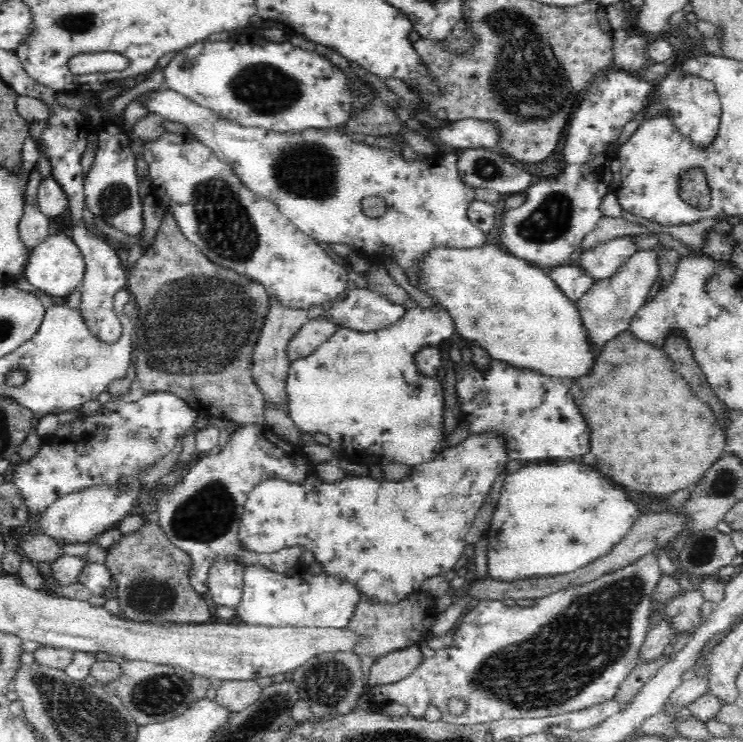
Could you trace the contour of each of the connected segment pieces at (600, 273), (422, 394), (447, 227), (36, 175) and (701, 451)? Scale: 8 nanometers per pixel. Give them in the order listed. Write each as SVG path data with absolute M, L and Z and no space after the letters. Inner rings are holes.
M632 235L618 236L614 240L582 252L576 263L582 265L594 279L599 281L610 278L630 256L638 251L637 242Z
M440 305L430 308L410 308L396 324L372 332L340 327L324 344L302 359L291 361L286 376L287 414L300 432L322 432L341 445L344 458L355 463L372 463L380 468L390 462L409 467L434 460L441 450L449 447L442 436L444 420L444 390L435 376L424 376L413 356L421 348L441 345L456 333L456 323Z
M164 87L159 88L157 91L148 91L147 93L141 94L137 100L145 100L145 106L151 114L160 115L165 120L171 120L172 122L178 122L183 124L185 130L188 130L196 140L199 140L202 144L209 146L214 154L222 160L222 162L230 164L231 168L235 170L235 174L240 178L240 181L256 195L263 197L264 199L270 200L277 205L279 212L286 216L290 220L291 224L295 224L295 228L298 231L304 232L307 236L314 238L318 242L327 243L329 246L334 244L346 244L353 247L356 252L363 252L370 259L382 258L393 258L396 264L400 265L400 268L404 270L410 284L415 287L420 284L420 264L422 264L422 258L424 254L428 254L432 248L438 248L438 246L447 246L448 248L480 248L482 245L488 243L489 235L479 230L474 223L468 218L468 210L470 204L475 202L474 189L467 186L460 178L457 168L458 153L457 152L442 152L442 156L432 156L430 160L422 160L422 162L410 162L406 160L404 156L400 156L398 152L390 150L390 148L372 148L368 144L362 144L362 142L352 142L350 134L346 134L344 127L328 127L328 128L307 128L305 131L300 132L276 132L266 130L262 127L244 127L240 123L230 121L228 119L222 119L218 117L216 112L211 111L209 108L202 107L196 104L194 101L190 101L188 97L177 93L176 91L166 89ZM369 196L382 197L386 201L386 207L388 211L383 216L371 218L364 215L362 211L362 200Z
M36 166L30 176L25 212L19 222L19 236L30 250L39 246L53 232L49 217L41 212L38 204L38 187L42 180L42 174Z
M628 330L607 342L594 364L588 376L578 376L569 384L570 394L590 428L590 446L596 450L592 454L598 458L596 468L628 490L646 494L668 496L690 484L698 484L706 470L720 460L726 450L725 434L712 407L694 394L668 353L636 338Z

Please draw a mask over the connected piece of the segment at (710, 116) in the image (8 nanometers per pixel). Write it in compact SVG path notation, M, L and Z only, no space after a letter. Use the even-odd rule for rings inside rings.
M674 65L670 74L662 82L653 84L652 92L654 96L650 96L649 101L652 99L662 101L668 109L670 123L684 136L690 138L690 142L704 149L714 146L721 121L722 103L715 84L711 80L706 80L701 76L687 76L683 74L680 66Z

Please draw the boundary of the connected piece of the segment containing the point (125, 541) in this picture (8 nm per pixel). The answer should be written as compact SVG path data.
M146 522L138 531L123 535L116 544L104 551L103 562L110 569L112 578L117 582L117 589L113 593L119 602L122 618L134 622L152 622L154 624L202 624L210 620L210 616L214 613L213 604L206 596L198 594L193 589L189 577L190 555L174 546L158 523Z

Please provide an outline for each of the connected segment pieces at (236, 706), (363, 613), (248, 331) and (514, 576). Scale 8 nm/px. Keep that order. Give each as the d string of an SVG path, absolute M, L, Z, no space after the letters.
M226 680L216 684L215 700L231 714L249 708L262 693L256 680Z
M414 591L398 604L374 604L368 596L361 594L359 603L347 627L360 635L360 643L353 652L360 658L382 656L400 649L417 645L427 634L437 616L436 598L426 591Z
M166 213L162 219L162 225L156 234L154 243L150 245L145 253L136 261L135 265L129 269L130 276L127 278L127 286L132 299L136 303L136 310L140 308L140 332L142 336L138 336L140 344L136 346L138 354L135 358L135 380L130 386L130 392L120 396L124 402L136 402L140 398L144 398L146 394L152 392L171 392L178 398L185 400L196 412L202 414L210 414L218 416L222 419L233 421L236 423L248 424L258 423L265 424L264 399L258 385L254 382L252 376L253 367L253 350L255 349L257 340L259 339L262 327L264 326L266 315L268 315L271 299L266 292L263 284L254 282L251 278L238 274L230 268L224 268L218 264L214 264L200 249L190 243L186 236L183 236L181 229L174 219L174 215Z
M586 464L523 466L507 474L486 531L488 575L512 582L565 575L608 554L642 514L614 482Z

